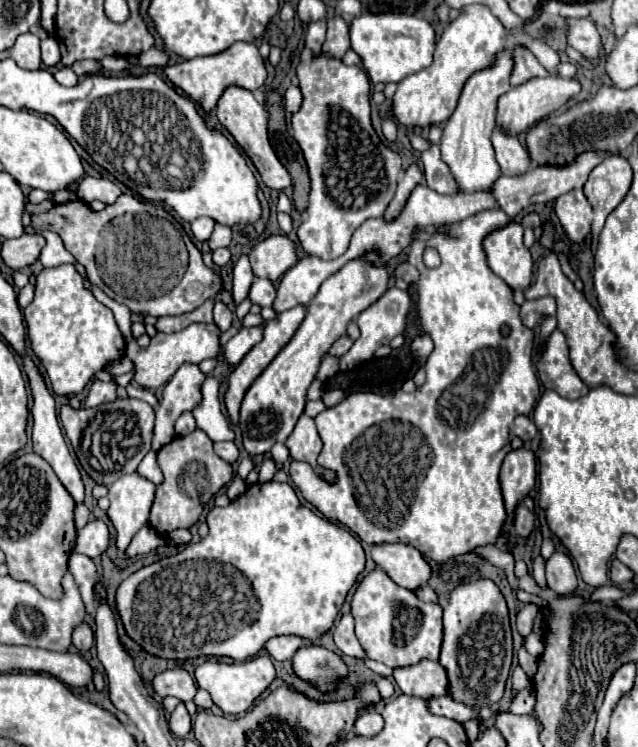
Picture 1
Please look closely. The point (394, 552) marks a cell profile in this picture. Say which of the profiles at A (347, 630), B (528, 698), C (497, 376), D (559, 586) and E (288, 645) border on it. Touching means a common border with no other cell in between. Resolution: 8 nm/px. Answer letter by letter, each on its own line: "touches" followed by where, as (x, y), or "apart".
A: apart
B: apart
C: touches (403, 543)
D: apart
E: apart

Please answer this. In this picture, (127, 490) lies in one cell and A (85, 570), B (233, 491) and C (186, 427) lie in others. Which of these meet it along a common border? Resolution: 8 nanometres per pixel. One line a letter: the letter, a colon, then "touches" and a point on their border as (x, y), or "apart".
A: apart
B: apart
C: apart

